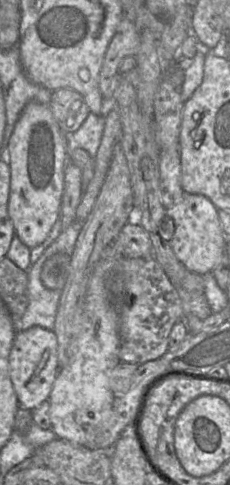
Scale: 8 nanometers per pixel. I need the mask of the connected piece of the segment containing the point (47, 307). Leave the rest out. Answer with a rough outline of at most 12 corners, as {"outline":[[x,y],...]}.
{"outline":[[50,245],[27,271],[29,301],[17,332],[53,330],[61,291],[45,287]]}

